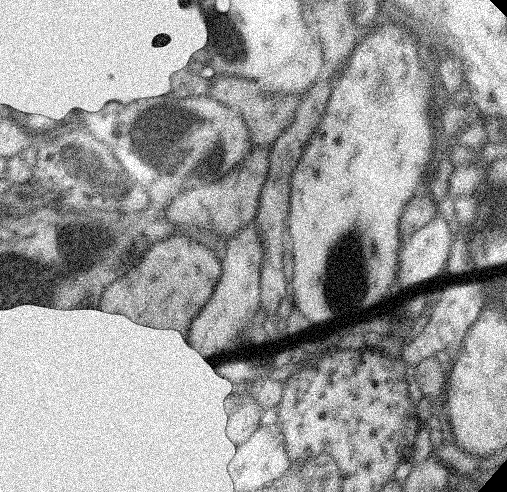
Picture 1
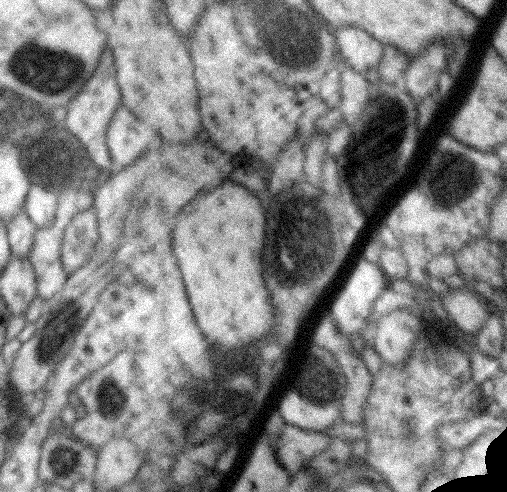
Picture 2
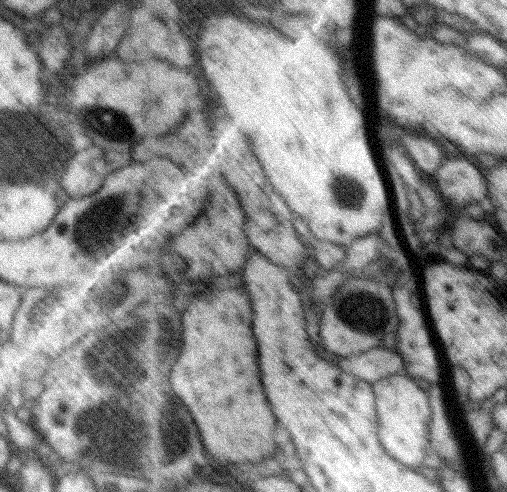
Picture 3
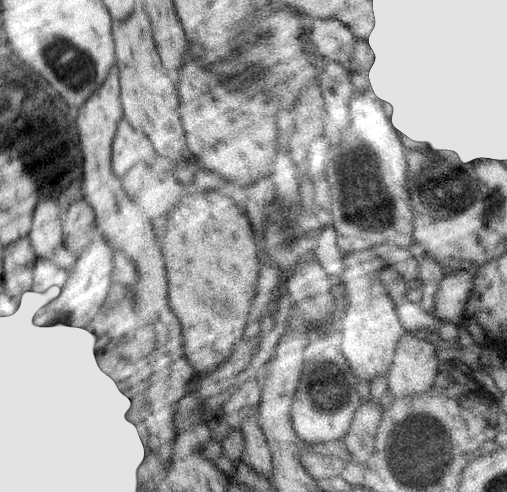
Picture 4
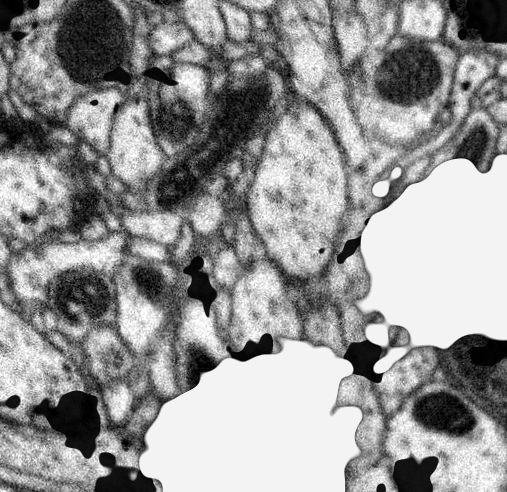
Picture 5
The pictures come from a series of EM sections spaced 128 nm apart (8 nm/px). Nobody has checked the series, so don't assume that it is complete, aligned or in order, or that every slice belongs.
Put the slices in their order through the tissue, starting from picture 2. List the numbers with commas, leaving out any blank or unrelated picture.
2, 4, 5, 1, 3

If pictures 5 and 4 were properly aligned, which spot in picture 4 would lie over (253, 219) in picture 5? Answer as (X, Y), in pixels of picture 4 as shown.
(257, 269)

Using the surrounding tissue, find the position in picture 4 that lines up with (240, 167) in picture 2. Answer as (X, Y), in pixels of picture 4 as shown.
(220, 162)

